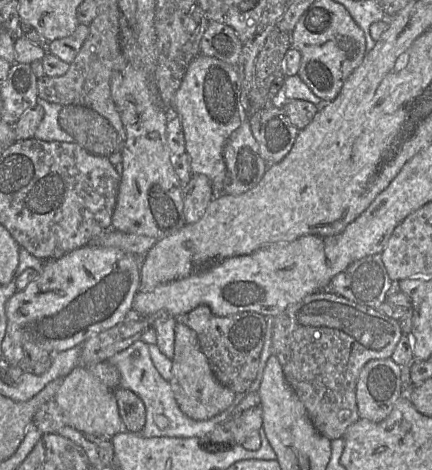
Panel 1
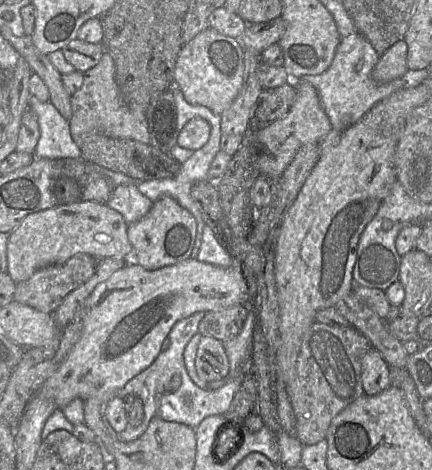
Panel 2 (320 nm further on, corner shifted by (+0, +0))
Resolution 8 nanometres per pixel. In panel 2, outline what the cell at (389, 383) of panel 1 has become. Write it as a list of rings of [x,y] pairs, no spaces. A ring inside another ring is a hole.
[[[375,348],[370,349],[362,359],[362,384],[364,394],[376,395],[392,385],[390,366]]]

